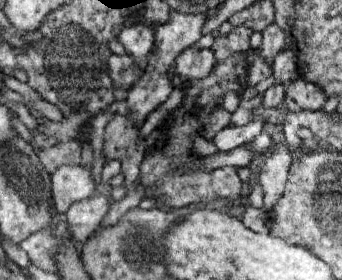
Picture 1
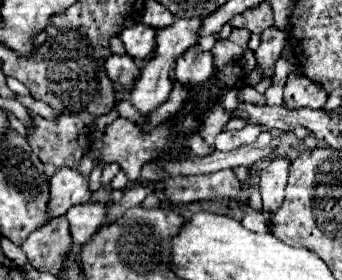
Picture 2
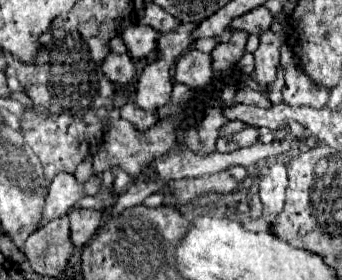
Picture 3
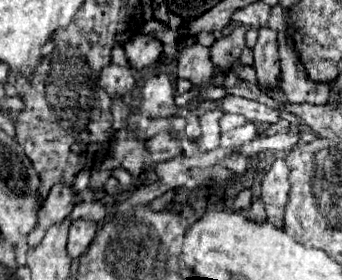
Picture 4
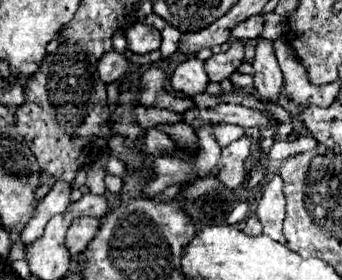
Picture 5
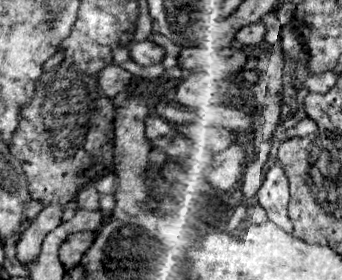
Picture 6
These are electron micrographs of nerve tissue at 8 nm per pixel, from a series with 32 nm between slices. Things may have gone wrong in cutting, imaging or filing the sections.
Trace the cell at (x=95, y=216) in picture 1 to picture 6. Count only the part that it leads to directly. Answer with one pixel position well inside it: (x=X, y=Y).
(x=72, y=251)

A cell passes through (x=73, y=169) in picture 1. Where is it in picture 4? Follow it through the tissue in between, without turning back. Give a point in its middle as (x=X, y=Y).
(x=60, y=203)

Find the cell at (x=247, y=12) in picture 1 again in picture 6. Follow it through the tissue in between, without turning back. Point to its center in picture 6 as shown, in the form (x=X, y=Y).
(x=248, y=36)

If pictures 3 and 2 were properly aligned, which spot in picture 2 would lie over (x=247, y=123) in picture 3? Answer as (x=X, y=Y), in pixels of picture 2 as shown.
(x=247, y=123)

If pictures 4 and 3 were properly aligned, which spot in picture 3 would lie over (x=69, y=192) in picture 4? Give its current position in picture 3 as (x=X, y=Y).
(x=70, y=186)

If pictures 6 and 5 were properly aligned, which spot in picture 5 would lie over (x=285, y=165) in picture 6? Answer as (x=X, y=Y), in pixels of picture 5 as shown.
(x=283, y=185)

